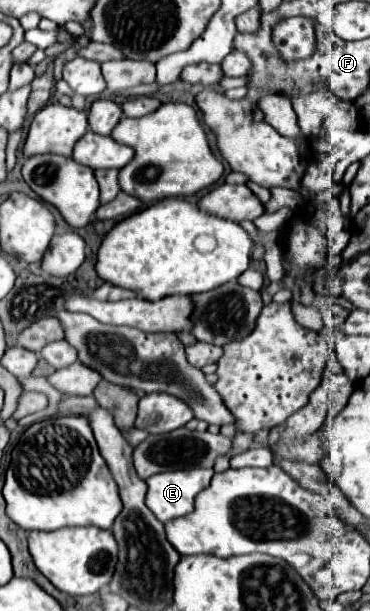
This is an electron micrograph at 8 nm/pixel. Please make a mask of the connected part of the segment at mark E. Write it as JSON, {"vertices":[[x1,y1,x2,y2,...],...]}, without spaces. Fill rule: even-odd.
{"vertices":[[213,469,157,473,145,481,147,483,145,505,161,523,187,515,193,511,195,495,209,485,213,473,215,473]]}

